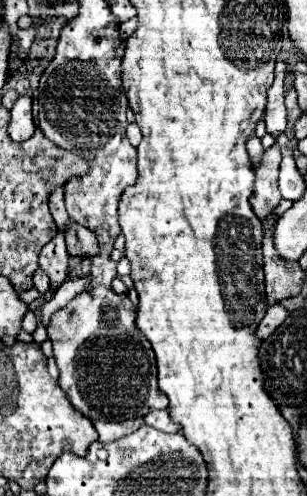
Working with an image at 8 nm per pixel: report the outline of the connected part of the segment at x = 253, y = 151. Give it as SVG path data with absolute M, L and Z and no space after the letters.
M252 137L248 141L248 153L250 153L250 159L252 159L252 165L256 167L258 165L258 159L262 159L262 145L260 145L260 139L258 137Z

